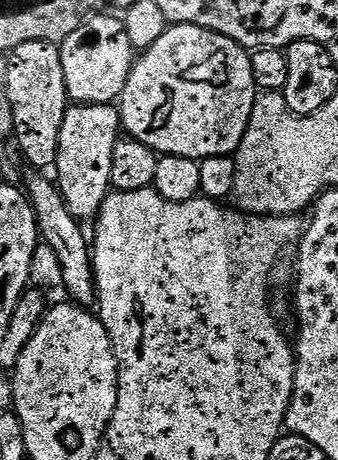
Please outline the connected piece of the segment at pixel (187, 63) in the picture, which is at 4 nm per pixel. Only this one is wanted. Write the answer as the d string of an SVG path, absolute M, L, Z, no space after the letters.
M187 23L167 26L163 36L135 58L122 90L120 114L129 138L139 139L159 156L175 155L199 161L217 155L233 156L248 129L254 101L260 94L252 77L250 57L247 48L215 31Z

